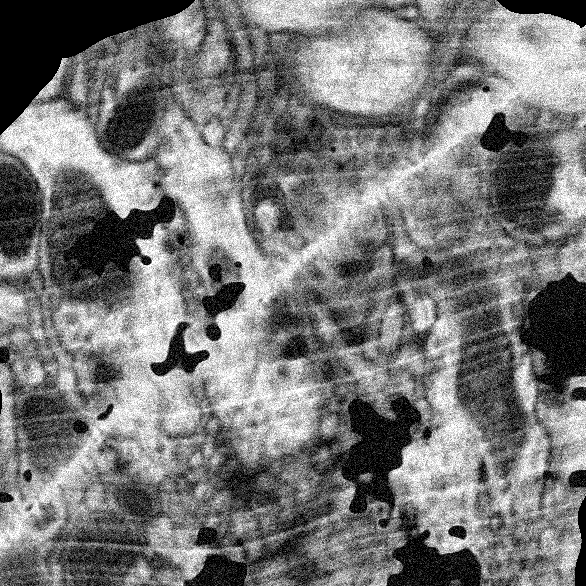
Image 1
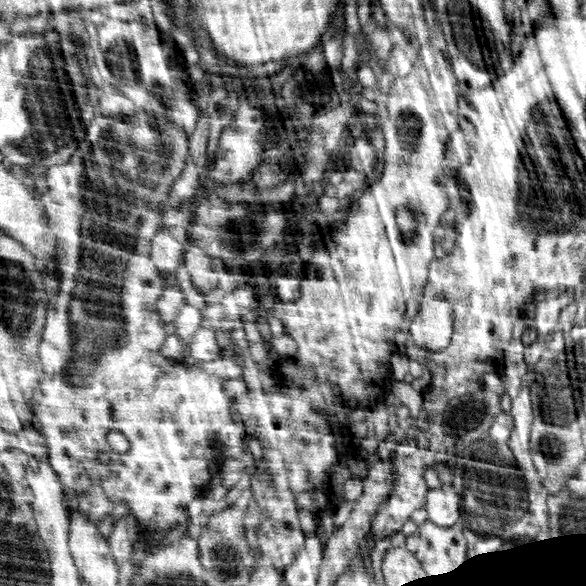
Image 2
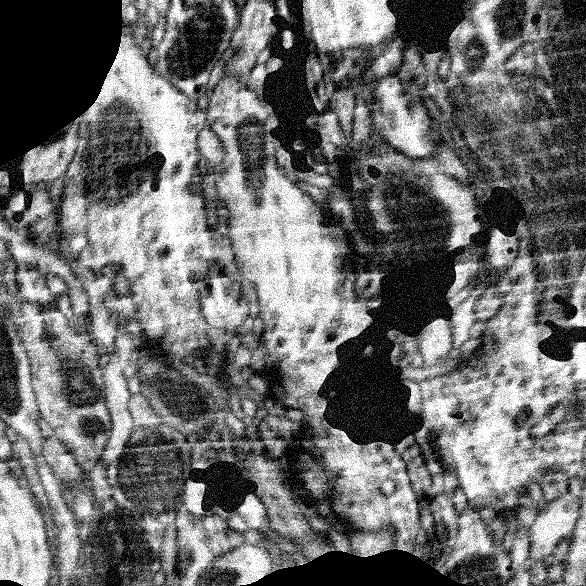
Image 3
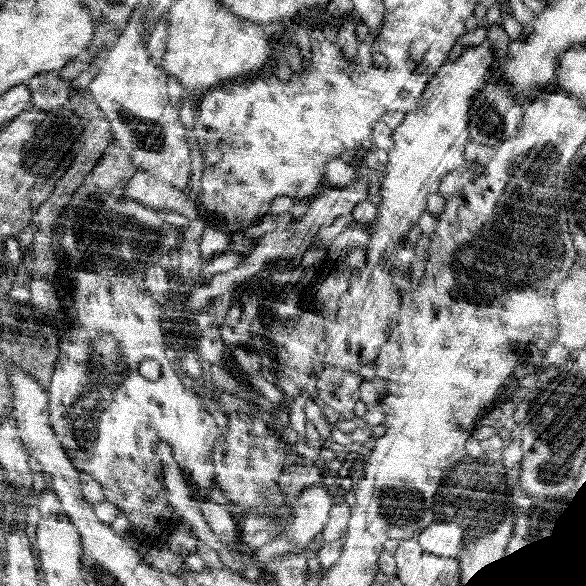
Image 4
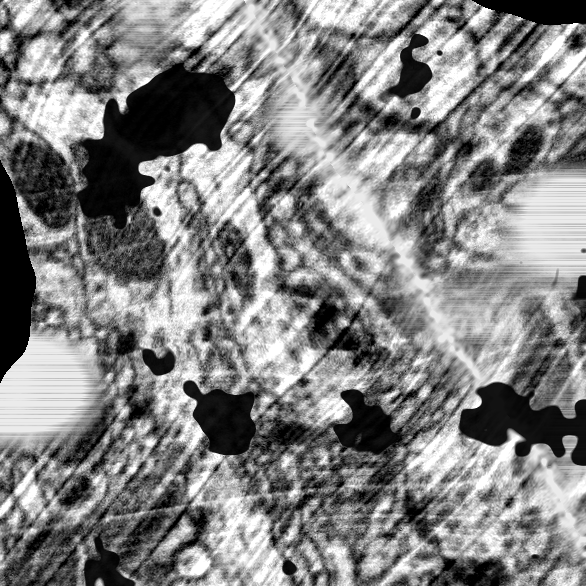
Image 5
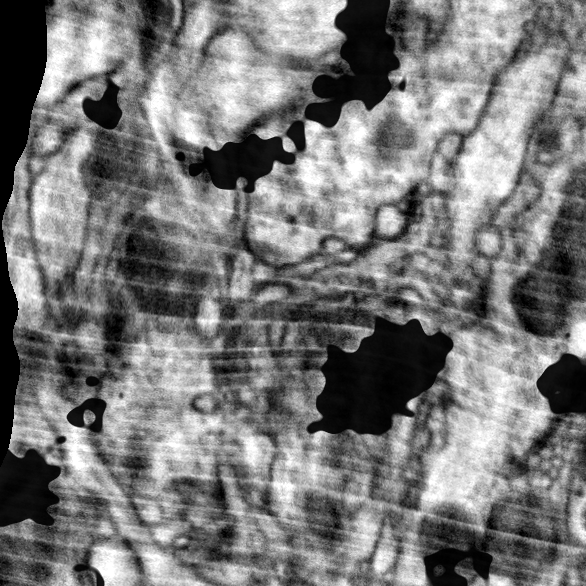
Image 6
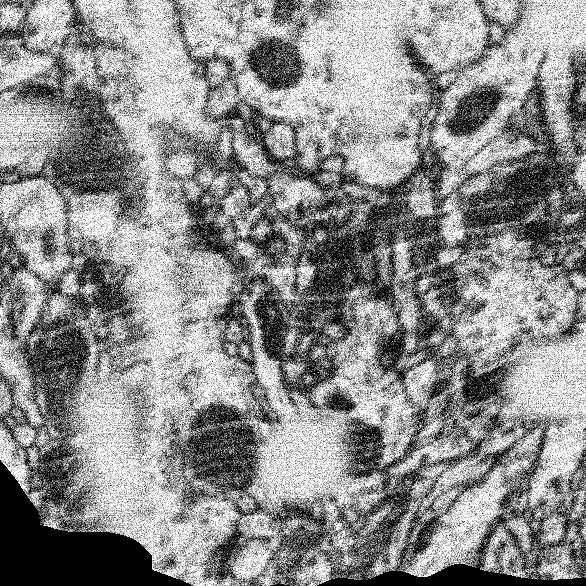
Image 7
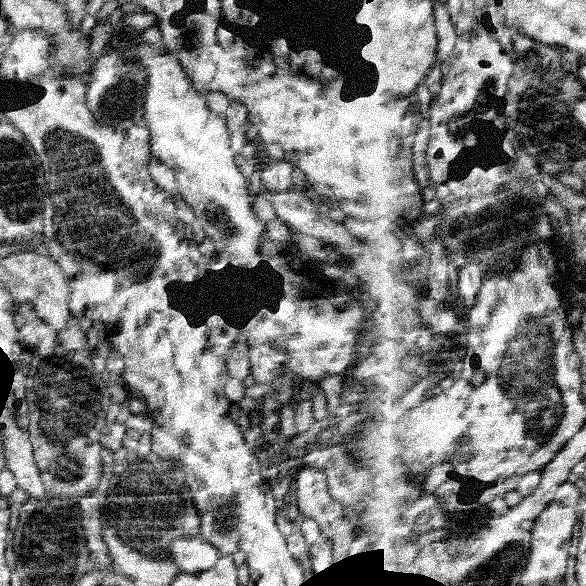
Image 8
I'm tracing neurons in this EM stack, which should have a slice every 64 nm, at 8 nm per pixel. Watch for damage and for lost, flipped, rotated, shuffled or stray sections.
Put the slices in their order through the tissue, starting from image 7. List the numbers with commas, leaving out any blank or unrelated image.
7, 6, 4, 8, 5, 1, 2, 3

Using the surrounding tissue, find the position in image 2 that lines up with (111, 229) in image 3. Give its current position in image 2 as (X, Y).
(546, 251)

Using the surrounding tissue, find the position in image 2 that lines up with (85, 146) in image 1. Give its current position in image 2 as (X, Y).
(529, 65)

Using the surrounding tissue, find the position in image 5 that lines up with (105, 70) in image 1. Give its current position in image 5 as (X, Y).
(117, 60)

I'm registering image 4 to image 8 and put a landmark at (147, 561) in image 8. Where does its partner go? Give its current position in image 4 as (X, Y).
(475, 550)

